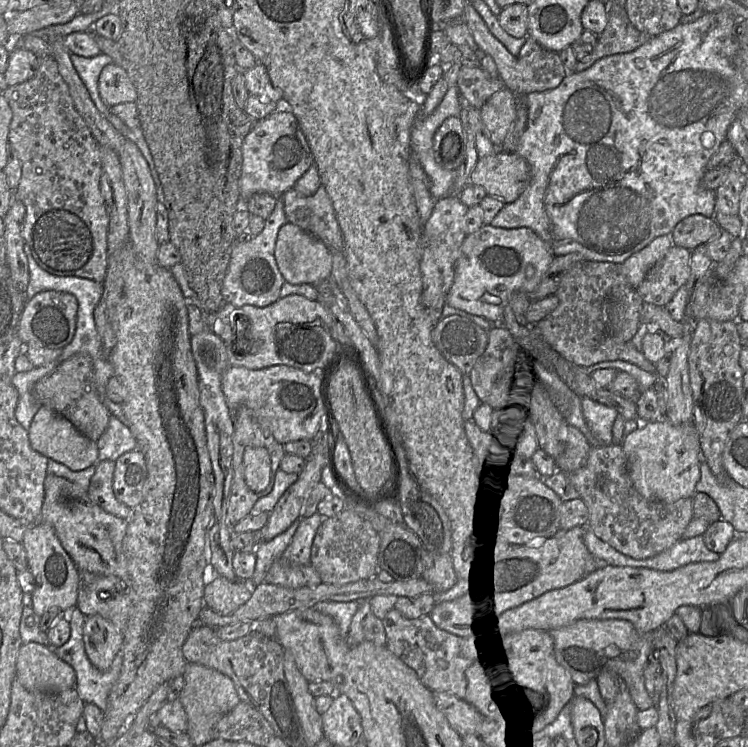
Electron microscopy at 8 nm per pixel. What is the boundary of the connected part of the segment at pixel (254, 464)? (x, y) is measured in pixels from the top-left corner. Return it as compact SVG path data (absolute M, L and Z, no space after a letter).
M247 447L243 454L244 480L253 492L263 491L270 479L271 459L264 447Z

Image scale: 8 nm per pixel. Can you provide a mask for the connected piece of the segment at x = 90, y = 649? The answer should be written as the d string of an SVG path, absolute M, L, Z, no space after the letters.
M100 615L86 617L83 628L85 652L91 663L101 671L109 669L123 646L123 632Z

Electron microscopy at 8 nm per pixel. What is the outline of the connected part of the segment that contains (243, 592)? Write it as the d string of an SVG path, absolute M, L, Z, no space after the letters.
M221 575L215 576L204 589L204 605L224 615L235 612L252 596L250 580L229 580Z

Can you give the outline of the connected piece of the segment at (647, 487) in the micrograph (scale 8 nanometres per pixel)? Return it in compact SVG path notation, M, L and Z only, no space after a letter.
M663 419L647 423L624 436L621 445L632 483L644 498L672 503L694 496L704 461L694 422L674 425Z

